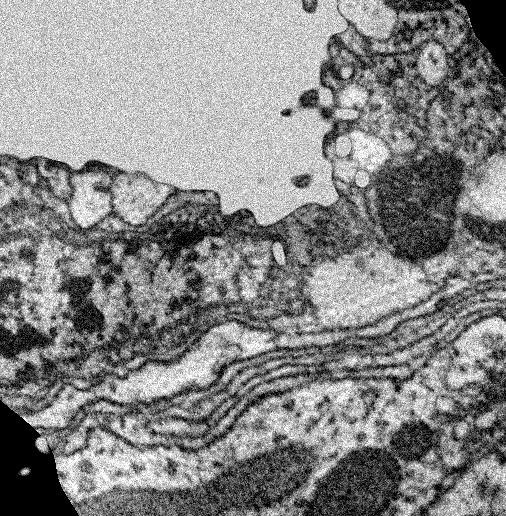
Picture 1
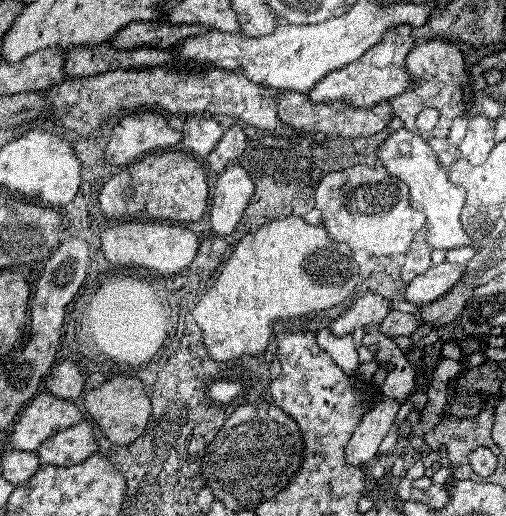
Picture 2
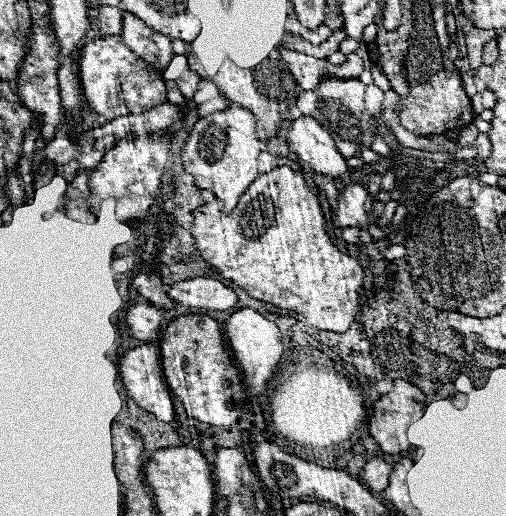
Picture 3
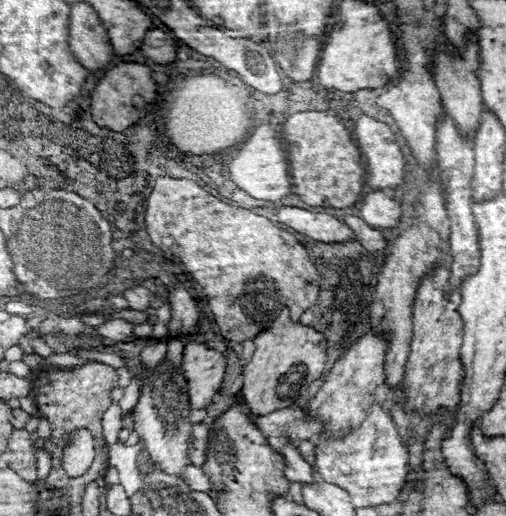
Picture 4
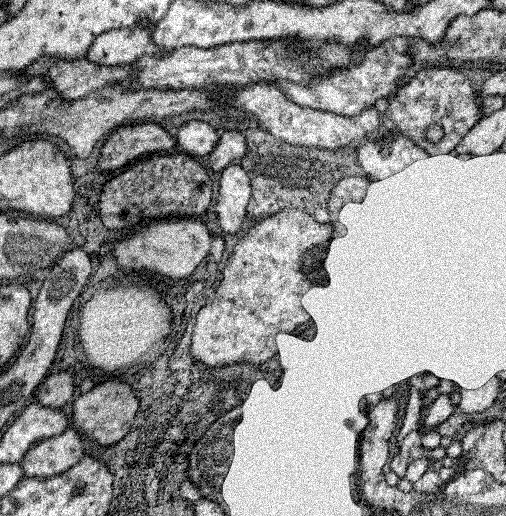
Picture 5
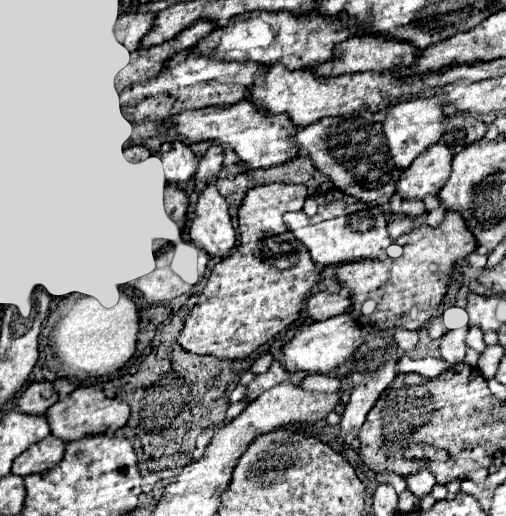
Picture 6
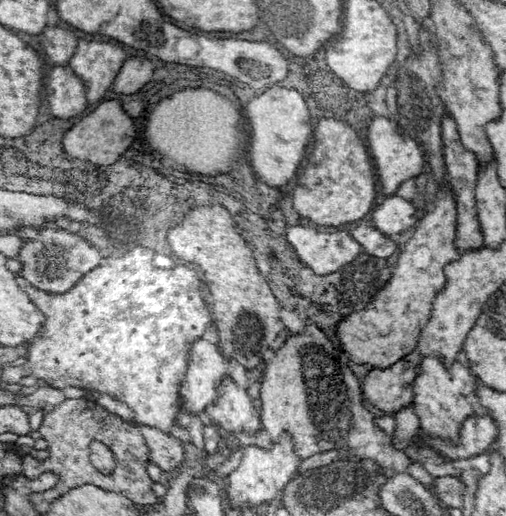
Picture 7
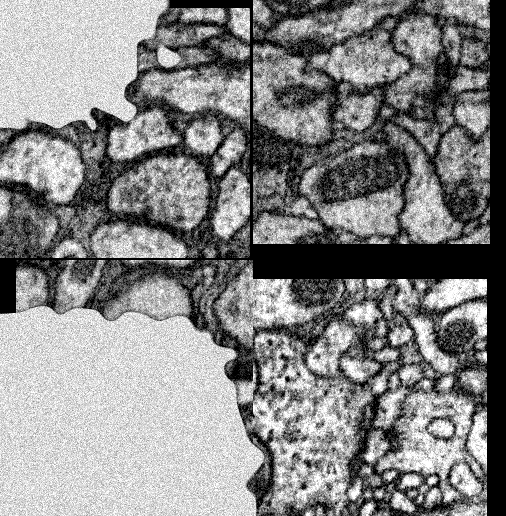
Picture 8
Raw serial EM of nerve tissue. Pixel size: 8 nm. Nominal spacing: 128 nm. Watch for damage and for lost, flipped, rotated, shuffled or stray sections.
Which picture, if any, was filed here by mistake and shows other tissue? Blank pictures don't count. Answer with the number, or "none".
1

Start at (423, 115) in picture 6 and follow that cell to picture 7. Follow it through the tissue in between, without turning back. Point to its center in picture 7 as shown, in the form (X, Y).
(476, 435)

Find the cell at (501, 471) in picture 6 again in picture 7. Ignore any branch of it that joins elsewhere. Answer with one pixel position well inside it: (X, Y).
(68, 429)

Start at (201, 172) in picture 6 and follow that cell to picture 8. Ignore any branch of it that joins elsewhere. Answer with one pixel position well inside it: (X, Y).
(233, 149)

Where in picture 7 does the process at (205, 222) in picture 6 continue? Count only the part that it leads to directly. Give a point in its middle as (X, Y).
(324, 252)

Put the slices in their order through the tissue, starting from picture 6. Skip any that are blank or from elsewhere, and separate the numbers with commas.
6, 3, 4, 5, 2, 8, 7

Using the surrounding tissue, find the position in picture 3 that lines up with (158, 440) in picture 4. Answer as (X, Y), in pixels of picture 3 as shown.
(319, 61)

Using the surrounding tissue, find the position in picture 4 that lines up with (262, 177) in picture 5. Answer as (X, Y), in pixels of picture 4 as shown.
(343, 264)

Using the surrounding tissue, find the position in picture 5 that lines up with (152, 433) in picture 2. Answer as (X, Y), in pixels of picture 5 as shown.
(140, 432)

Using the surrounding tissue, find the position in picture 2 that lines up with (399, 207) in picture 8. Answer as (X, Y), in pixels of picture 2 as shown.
(416, 221)

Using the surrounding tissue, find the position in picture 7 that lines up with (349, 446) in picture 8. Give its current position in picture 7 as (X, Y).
(83, 373)

